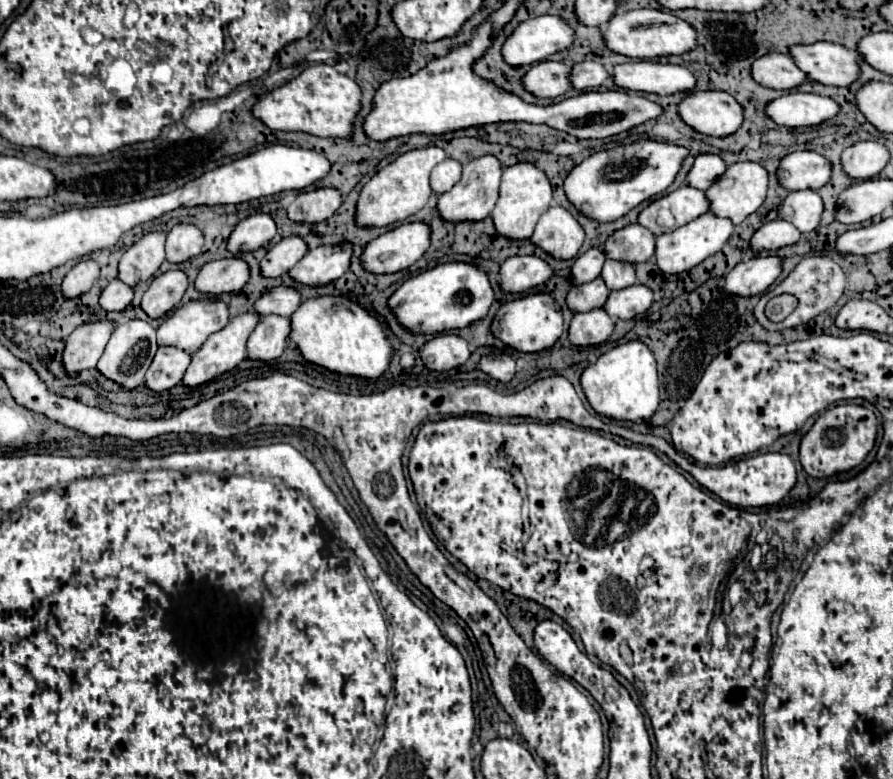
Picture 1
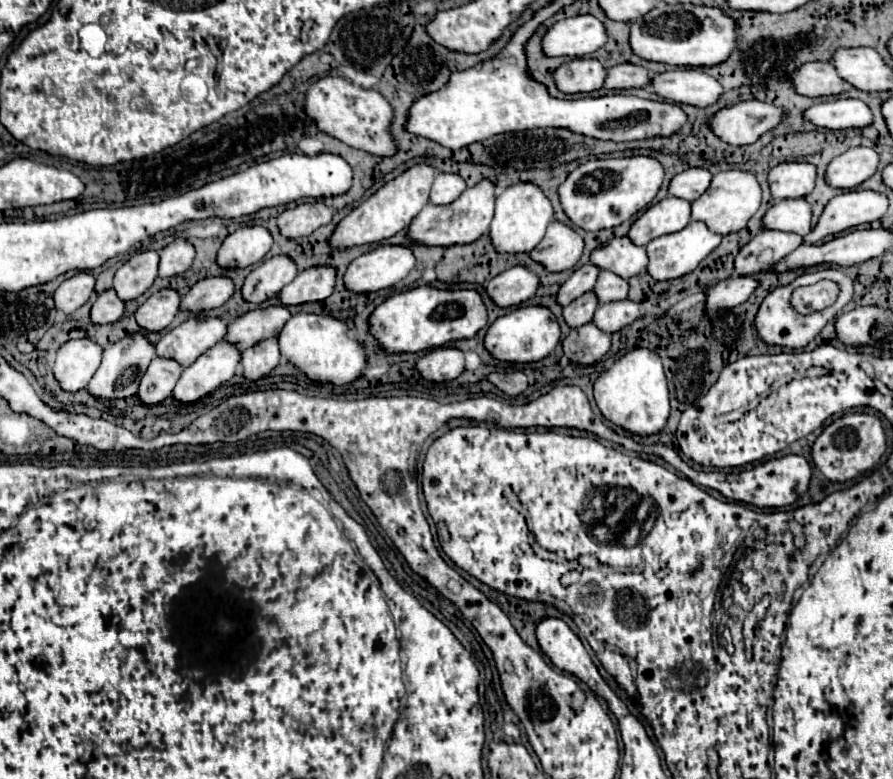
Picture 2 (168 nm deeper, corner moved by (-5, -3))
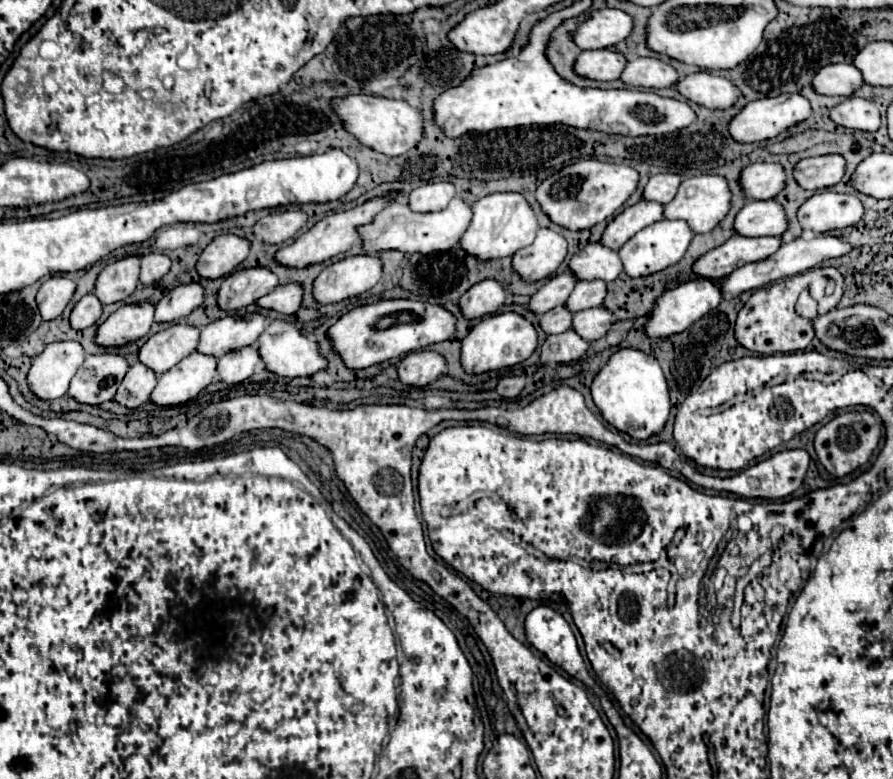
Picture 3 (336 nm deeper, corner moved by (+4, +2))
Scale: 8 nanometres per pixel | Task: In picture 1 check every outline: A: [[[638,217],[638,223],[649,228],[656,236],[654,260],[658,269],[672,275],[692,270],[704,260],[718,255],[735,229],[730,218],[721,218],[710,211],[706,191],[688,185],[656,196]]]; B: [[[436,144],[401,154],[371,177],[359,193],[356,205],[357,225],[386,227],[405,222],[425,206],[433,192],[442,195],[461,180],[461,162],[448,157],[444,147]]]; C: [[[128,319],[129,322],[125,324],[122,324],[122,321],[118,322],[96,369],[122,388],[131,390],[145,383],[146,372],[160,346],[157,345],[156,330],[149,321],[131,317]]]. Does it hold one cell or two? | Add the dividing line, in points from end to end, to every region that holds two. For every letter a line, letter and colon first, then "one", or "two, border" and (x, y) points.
A: two, border (710, 211), (691, 219), (671, 231), (666, 231), (656, 236)
B: two, border (448, 157), (445, 157), (430, 172), (429, 185), (433, 191)
C: one

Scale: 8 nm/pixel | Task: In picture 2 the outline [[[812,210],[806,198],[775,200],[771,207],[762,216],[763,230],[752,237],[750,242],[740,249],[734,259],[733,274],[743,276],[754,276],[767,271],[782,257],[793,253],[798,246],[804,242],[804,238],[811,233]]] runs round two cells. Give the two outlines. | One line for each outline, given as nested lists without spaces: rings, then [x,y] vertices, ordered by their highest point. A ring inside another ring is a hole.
[[[806,198],[775,200],[762,216],[766,230],[797,233],[806,238],[811,233],[812,210]]]
[[[763,229],[740,249],[734,259],[733,274],[754,276],[767,271],[782,257],[804,242],[797,233]]]

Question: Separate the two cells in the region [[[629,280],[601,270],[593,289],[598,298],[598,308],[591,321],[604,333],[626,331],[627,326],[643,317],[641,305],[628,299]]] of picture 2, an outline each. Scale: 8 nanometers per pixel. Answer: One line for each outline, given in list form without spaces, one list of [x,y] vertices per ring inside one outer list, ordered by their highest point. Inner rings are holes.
[[[601,270],[593,289],[599,305],[606,305],[612,301],[622,301],[628,298],[629,280],[618,277],[607,270]]]
[[[626,298],[622,301],[612,301],[599,305],[591,321],[604,333],[613,334],[626,331],[627,326],[643,317],[641,305]]]

